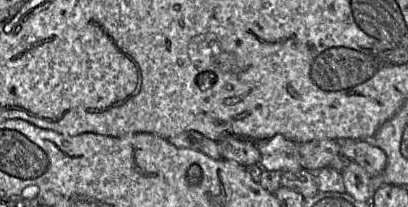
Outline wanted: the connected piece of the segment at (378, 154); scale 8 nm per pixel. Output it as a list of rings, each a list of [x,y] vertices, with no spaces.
[[[343,140],[340,142],[340,152],[363,167],[371,178],[381,174],[387,164],[385,152],[371,140]]]

